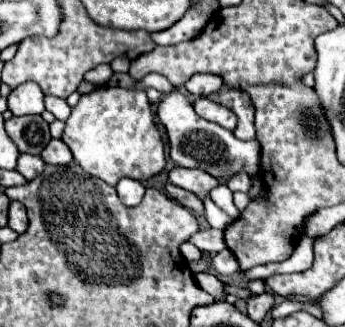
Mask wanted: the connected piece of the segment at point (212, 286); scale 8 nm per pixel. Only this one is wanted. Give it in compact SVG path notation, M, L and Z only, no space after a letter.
M199 273L199 275L195 275L195 281L199 281L199 285L201 285L207 293L211 293L215 299L225 297L225 291L223 291L223 287L221 287L221 281L219 281L213 273Z

